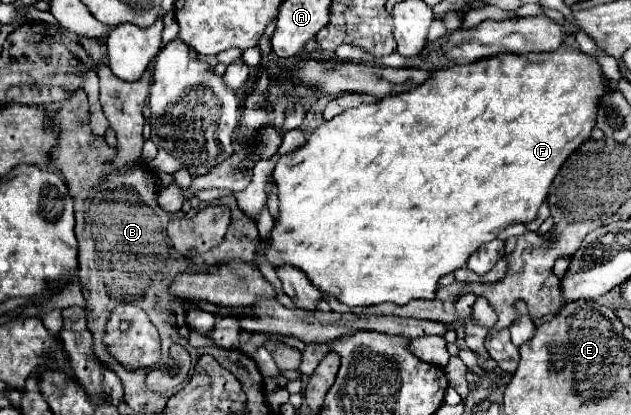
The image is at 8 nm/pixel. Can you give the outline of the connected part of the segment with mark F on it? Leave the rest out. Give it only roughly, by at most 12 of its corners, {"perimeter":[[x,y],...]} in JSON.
{"perimeter":[[495,54],[283,154],[267,260],[431,300],[537,218],[611,94]]}

